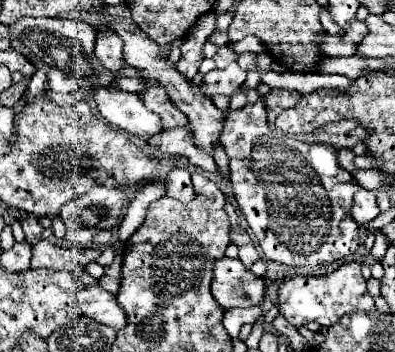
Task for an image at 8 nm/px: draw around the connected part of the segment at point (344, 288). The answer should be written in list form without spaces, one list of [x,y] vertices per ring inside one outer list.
[[[344,263],[340,269],[326,277],[290,277],[280,285],[280,311],[290,315],[294,327],[302,327],[308,321],[320,325],[334,325],[342,315],[352,311],[374,311],[374,299],[366,291],[366,279],[360,273],[360,263]]]

